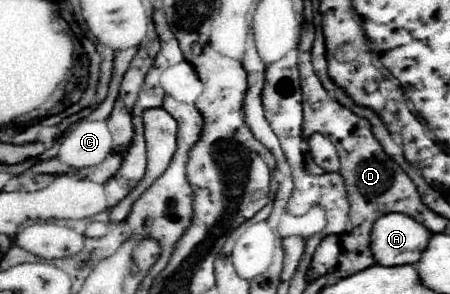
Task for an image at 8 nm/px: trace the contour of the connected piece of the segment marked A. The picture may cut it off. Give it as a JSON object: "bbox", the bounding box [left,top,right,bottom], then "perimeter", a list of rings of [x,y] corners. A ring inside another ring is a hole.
{"bbox":[370,214,432,264],"perimeter":[[[384,214],[374,222],[370,248],[378,264],[416,264],[428,246],[432,232],[406,214]]]}

